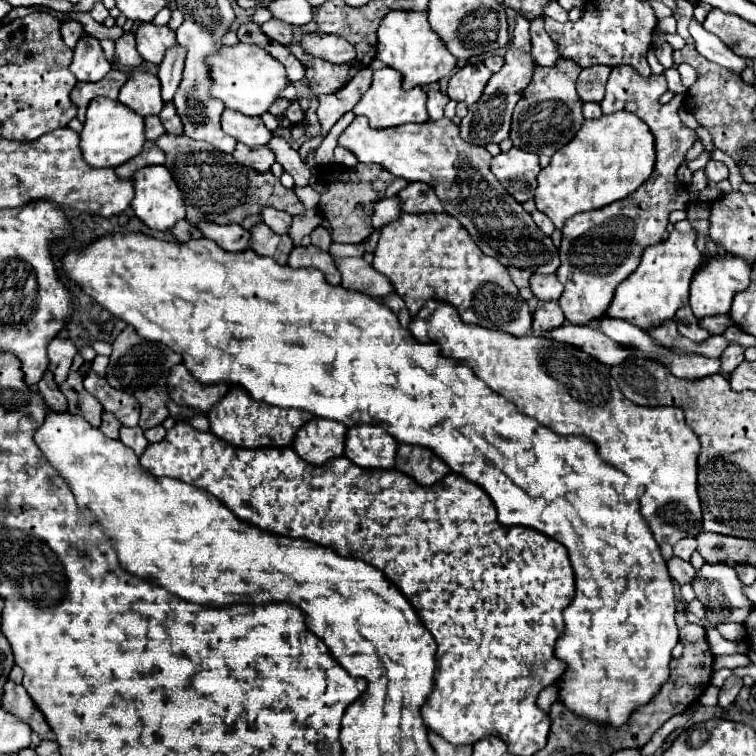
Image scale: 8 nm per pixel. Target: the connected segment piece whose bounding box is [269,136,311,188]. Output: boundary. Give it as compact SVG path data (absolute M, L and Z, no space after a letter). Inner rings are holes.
M273 136L273 138L269 140L269 146L271 146L271 150L275 152L277 162L283 166L283 170L293 176L295 186L297 186L297 188L305 188L307 182L309 182L309 174L311 174L311 172L309 172L307 164L299 158L299 154L297 154L283 138L279 138L279 136Z

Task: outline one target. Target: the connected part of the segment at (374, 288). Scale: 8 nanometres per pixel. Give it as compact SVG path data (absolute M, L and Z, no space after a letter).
M341 258L335 264L343 276L343 288L367 292L373 298L385 298L393 292L393 284L373 266L369 266L363 258Z

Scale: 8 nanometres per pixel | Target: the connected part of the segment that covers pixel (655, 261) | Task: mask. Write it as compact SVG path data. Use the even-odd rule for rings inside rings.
M671 232L667 240L657 246L649 246L645 250L639 268L617 286L613 302L605 312L607 318L623 318L641 330L653 330L653 326L661 326L667 320L675 318L675 312L689 302L689 282L697 266L703 262L703 254L695 248L695 232L679 234Z

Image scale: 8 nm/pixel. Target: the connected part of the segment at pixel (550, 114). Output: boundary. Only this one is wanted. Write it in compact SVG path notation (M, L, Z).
M561 58L557 66L553 68L541 68L537 66L531 84L525 88L525 94L521 96L519 104L513 112L513 124L511 124L511 140L513 146L533 152L533 154L545 154L551 156L559 148L563 148L581 128L583 124L583 100L579 98L575 90L575 82L581 74L581 66L577 62Z

